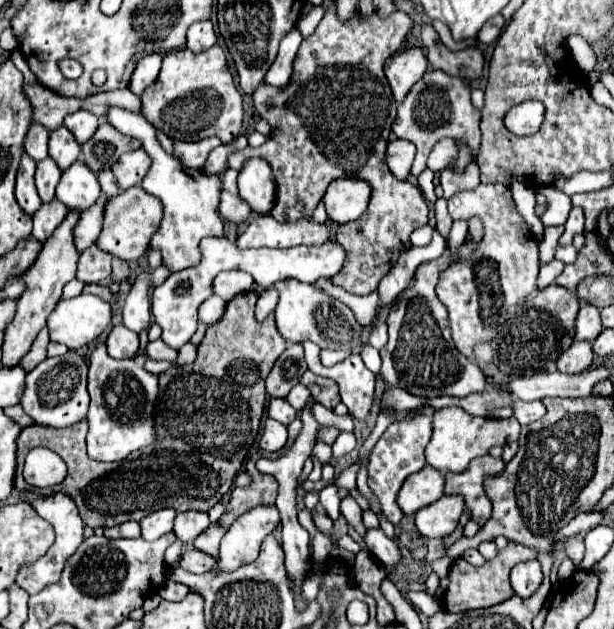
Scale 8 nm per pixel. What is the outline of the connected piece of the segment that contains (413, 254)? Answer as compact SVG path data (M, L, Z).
M436 231L432 241L424 247L410 247L408 251L404 251L398 261L394 263L394 267L388 271L386 277L382 277L382 283L378 285L378 295L380 295L380 305L378 305L378 315L374 315L372 319L372 327L378 325L380 315L384 313L384 309L400 295L400 291L404 291L408 287L408 283L414 277L414 271L418 265L438 259L446 249L446 241L442 239L442 235Z

